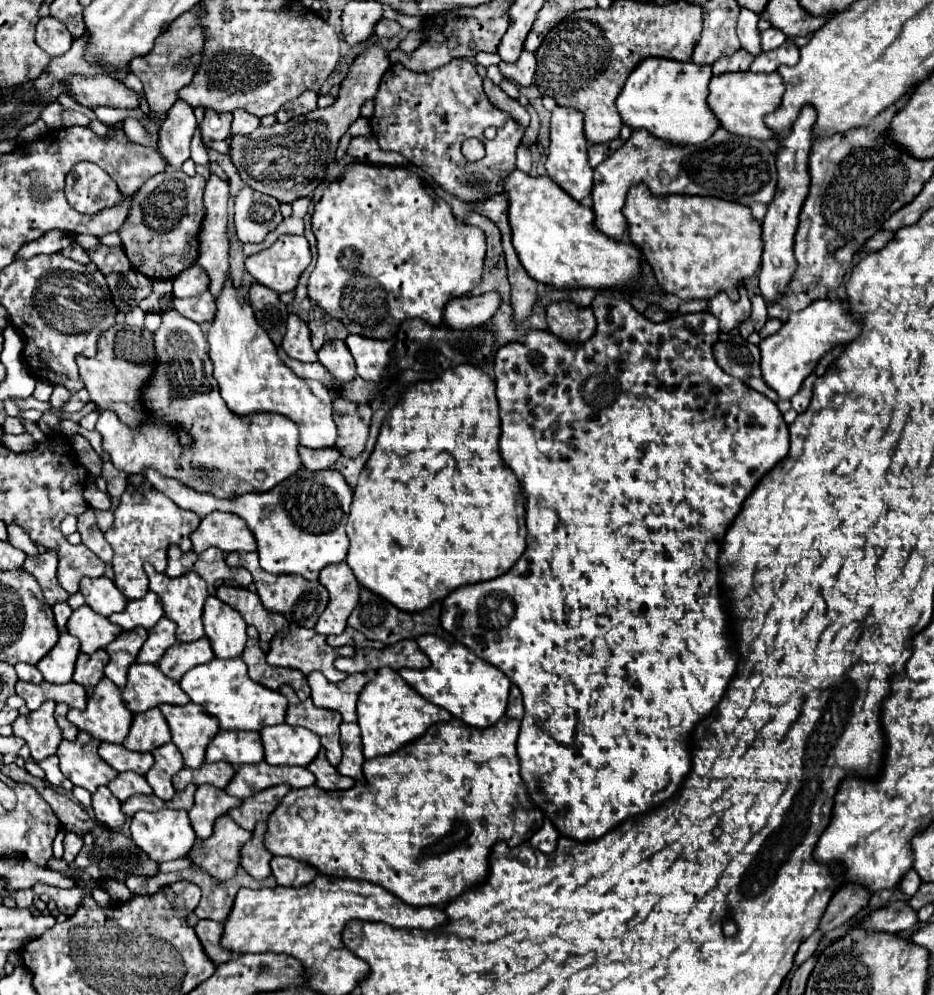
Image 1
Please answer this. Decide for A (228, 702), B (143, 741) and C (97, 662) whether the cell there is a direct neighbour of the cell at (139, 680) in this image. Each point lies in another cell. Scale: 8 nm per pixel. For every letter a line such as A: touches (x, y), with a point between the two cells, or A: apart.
A: touches (184, 691)
B: touches (146, 710)
C: apart

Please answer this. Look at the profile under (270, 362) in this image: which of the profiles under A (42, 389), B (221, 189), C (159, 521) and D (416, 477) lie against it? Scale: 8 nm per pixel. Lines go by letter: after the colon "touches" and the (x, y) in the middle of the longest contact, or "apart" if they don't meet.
A: apart
B: touches (223, 284)
C: apart
D: apart

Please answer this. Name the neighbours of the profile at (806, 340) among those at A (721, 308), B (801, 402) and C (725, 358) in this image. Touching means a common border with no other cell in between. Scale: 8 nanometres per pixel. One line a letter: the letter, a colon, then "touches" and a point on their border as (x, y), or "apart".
A: apart
B: touches (801, 384)
C: touches (759, 360)

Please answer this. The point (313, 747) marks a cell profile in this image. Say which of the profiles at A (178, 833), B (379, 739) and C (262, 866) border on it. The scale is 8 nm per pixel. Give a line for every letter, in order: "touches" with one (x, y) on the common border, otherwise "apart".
A: apart
B: apart
C: apart

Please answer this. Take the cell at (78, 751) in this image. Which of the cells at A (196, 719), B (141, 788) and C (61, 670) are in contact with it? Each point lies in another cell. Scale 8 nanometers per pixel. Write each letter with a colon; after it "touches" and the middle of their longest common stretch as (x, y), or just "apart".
A: apart
B: touches (114, 779)
C: apart

